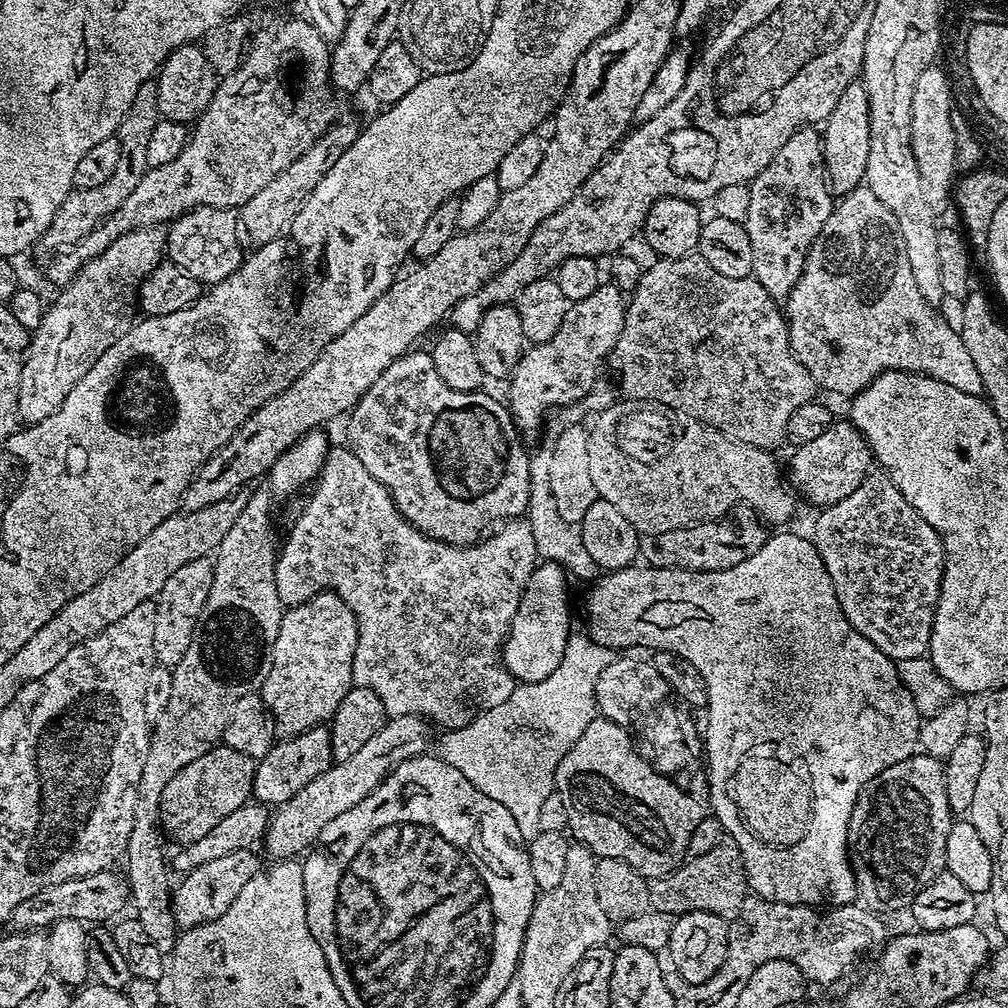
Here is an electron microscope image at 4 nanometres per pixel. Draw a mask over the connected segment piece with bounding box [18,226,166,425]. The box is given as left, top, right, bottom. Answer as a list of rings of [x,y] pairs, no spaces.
[[[163,227],[135,228],[130,234],[122,234],[102,254],[95,256],[80,268],[80,273],[63,285],[56,296],[56,301],[49,303],[44,310],[42,322],[31,333],[28,347],[22,356],[20,381],[18,382],[18,410],[25,425],[42,422],[42,418],[50,418],[62,402],[66,402],[66,394],[74,390],[86,370],[122,338],[138,319],[138,297],[140,287],[147,276],[157,268],[166,256],[166,232]]]

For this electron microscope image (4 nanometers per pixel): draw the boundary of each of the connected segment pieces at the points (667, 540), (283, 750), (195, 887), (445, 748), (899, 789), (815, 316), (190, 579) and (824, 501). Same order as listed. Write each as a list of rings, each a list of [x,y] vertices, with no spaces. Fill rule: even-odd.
[[[737,506],[719,520],[701,520],[691,528],[644,536],[640,542],[640,556],[645,565],[653,568],[689,568],[691,572],[726,570],[730,566],[738,566],[738,562],[746,562],[750,554],[758,554],[769,535],[769,529],[753,509]]]
[[[327,727],[311,728],[297,736],[277,739],[270,754],[262,757],[256,765],[251,799],[265,806],[279,806],[290,802],[290,798],[294,798],[298,790],[305,788],[309,782],[314,782],[314,778],[331,768],[333,763]]]
[[[247,848],[246,850],[234,850],[234,854],[226,854],[226,858],[214,858],[214,862],[205,862],[194,871],[187,873],[180,885],[174,888],[172,897],[172,911],[176,913],[176,922],[181,929],[197,928],[199,924],[207,924],[216,920],[242,894],[242,886],[250,882],[262,871],[259,851]]]
[[[587,634],[576,635],[569,635],[562,662],[558,662],[548,678],[542,678],[542,682],[533,684],[517,683],[514,694],[510,694],[506,702],[494,706],[494,710],[486,710],[486,714],[474,718],[474,722],[466,726],[445,731],[444,737],[434,744],[435,755],[454,766],[454,770],[462,770],[462,775],[474,782],[474,786],[478,786],[478,790],[482,790],[486,798],[494,798],[494,802],[502,802],[502,806],[510,810],[525,841],[532,840],[541,832],[542,802],[546,802],[546,798],[550,798],[554,791],[558,762],[562,762],[566,750],[570,750],[570,746],[574,746],[574,742],[582,738],[582,730],[586,730],[586,726],[597,719],[598,674],[602,674],[602,670],[606,670],[606,666],[614,659],[613,649],[597,644]]]
[[[913,754],[870,778],[870,782],[862,786],[854,802],[854,810],[848,823],[848,839],[855,852],[851,857],[852,872],[856,875],[856,890],[863,907],[877,914],[896,912],[899,908],[907,909],[922,890],[922,886],[926,886],[936,875],[945,871],[946,838],[950,838],[952,823],[954,813],[950,810],[950,802],[946,802],[943,760]]]
[[[867,186],[858,187],[835,201],[830,218],[826,218],[826,222],[816,236],[816,241],[812,243],[810,259],[804,263],[804,269],[794,286],[794,290],[786,297],[786,319],[792,352],[800,359],[802,366],[806,366],[806,370],[810,370],[810,374],[816,379],[817,385],[823,391],[825,388],[828,392],[837,392],[840,396],[851,398],[857,392],[861,392],[878,374],[895,370],[933,376],[936,380],[954,386],[954,390],[962,390],[966,394],[974,394],[975,396],[984,396],[982,374],[978,374],[978,366],[974,366],[974,358],[970,358],[970,350],[966,350],[959,331],[953,325],[951,328],[936,311],[937,309],[929,300],[922,298],[922,290],[918,290],[918,286],[914,282],[914,274],[910,270],[910,261],[906,258],[906,242],[902,238],[898,218],[894,218],[890,206],[886,206],[886,202],[882,202],[882,198],[878,198],[878,194],[874,194],[874,190]]]
[[[209,557],[195,559],[176,570],[162,586],[156,599],[153,633],[154,654],[159,665],[173,668],[182,662],[186,651],[190,650],[202,607],[205,606],[214,580],[213,566],[214,562]]]
[[[833,419],[830,430],[814,442],[806,442],[795,449],[792,456],[792,465],[787,465],[786,476],[791,487],[801,497],[804,496],[812,504],[817,504],[817,509],[823,510],[834,502],[842,502],[849,494],[854,494],[858,486],[869,476],[874,468],[872,448],[866,438],[852,425],[851,419]]]

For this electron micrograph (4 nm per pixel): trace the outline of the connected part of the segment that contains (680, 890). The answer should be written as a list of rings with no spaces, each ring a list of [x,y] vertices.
[[[721,842],[700,857],[685,859],[670,874],[655,877],[648,886],[648,902],[655,911],[667,912],[673,918],[684,912],[709,912],[731,918],[738,914],[749,892],[742,848]]]

